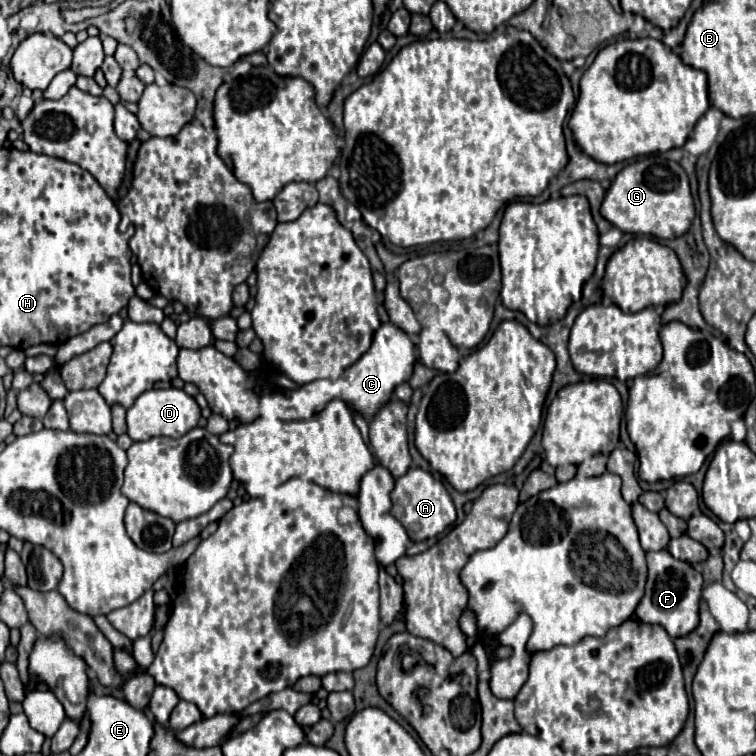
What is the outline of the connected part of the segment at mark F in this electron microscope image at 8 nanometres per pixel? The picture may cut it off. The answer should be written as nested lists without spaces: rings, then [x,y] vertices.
[[[668,550],[648,552],[648,582],[646,594],[636,608],[636,616],[646,624],[660,624],[672,638],[688,636],[700,624],[698,608],[702,596],[702,574],[696,572],[688,562],[676,560]]]

